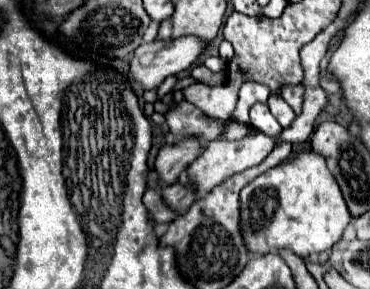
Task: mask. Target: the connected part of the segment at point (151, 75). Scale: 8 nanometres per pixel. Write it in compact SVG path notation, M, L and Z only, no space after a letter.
M192 36L172 42L156 40L152 44L142 44L130 60L130 78L144 90L152 90L168 76L190 68L204 50L206 44Z

